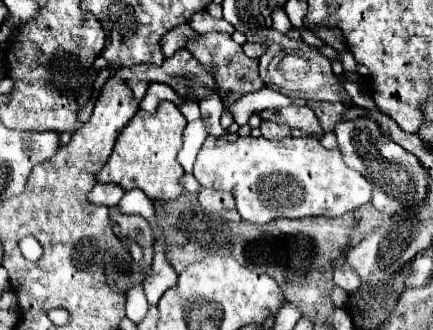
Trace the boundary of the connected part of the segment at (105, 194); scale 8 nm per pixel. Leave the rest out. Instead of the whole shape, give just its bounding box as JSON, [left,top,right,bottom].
[89,183,123,207]

